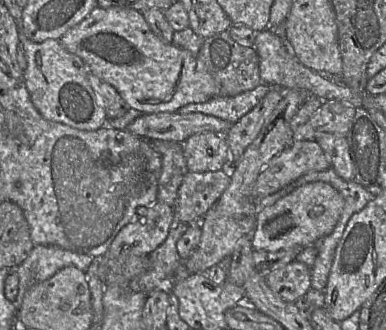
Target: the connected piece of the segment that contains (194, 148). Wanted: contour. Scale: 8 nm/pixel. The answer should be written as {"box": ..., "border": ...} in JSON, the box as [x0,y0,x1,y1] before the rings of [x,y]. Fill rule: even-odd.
{"box":[183,132,230,173],"border":[[[212,132],[198,133],[183,143],[187,170],[191,173],[206,173],[224,170],[230,154],[223,135]]]}

